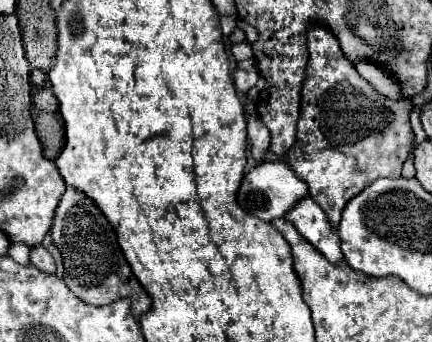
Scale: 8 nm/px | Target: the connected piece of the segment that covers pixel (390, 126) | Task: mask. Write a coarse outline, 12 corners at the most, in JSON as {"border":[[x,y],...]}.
{"border":[[321,23],[287,165],[331,227],[401,177],[413,103],[383,99]]}

